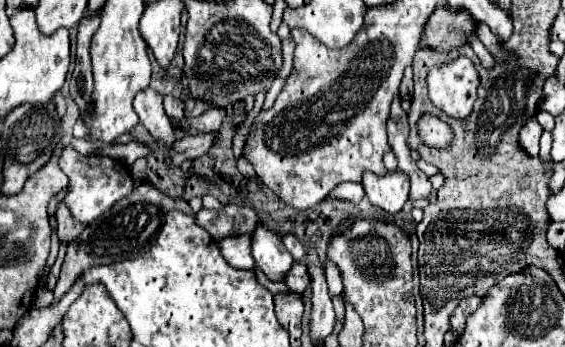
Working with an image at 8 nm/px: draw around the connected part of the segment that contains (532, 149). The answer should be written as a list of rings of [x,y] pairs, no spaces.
[[[529,120],[523,128],[521,128],[521,144],[525,148],[525,152],[529,152],[531,156],[539,154],[539,138],[543,134],[543,128],[539,126],[537,120]]]

